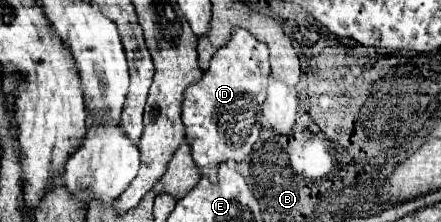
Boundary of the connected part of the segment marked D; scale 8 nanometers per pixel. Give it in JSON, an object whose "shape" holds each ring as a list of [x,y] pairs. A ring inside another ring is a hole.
{"shape":[[[234,26],[230,40],[214,52],[202,78],[186,88],[182,102],[186,138],[192,148],[194,162],[210,180],[216,178],[220,162],[244,160],[258,140],[262,128],[260,110],[266,98],[268,76],[270,64],[266,44],[256,40],[246,28]]]}

